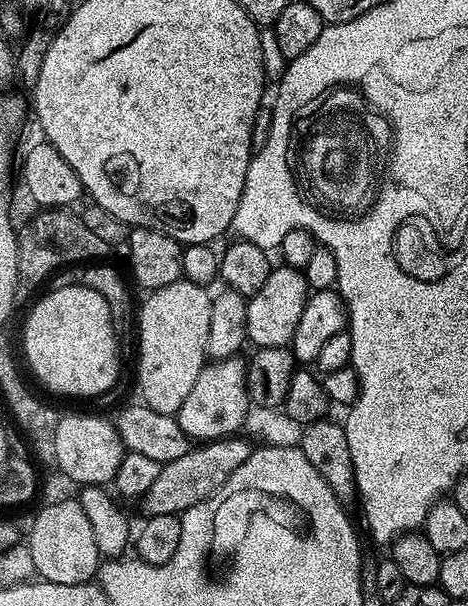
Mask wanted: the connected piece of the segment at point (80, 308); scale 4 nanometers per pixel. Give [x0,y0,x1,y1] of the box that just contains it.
[25,285,117,394]

